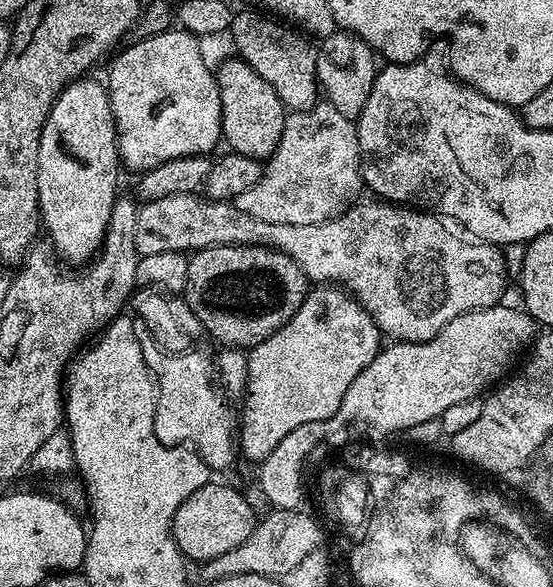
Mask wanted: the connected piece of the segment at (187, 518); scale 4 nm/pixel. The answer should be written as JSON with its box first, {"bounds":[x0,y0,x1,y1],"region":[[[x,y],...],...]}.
{"bounds":[173,483,258,563],"region":[[[210,483],[196,489],[181,504],[179,511],[175,511],[173,538],[182,557],[190,562],[204,563],[225,555],[243,544],[258,522],[258,515],[253,514],[248,499],[239,490],[232,489],[229,485]]]}

